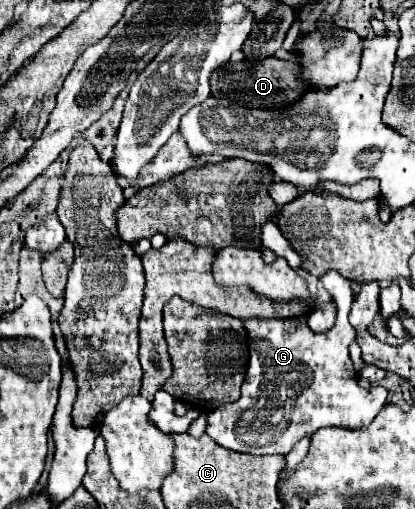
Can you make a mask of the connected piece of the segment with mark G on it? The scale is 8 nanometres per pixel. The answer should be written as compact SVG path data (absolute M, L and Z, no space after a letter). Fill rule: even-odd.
M334 270L320 281L338 304L338 316L328 332L312 332L300 320L244 320L248 332L250 358L242 396L226 406L218 406L206 416L206 434L220 446L244 454L288 454L292 446L324 426L360 428L368 426L386 406L388 390L360 388L348 354L348 346L356 340L356 332L348 322L352 306L350 280ZM292 388L298 390L292 404Z

